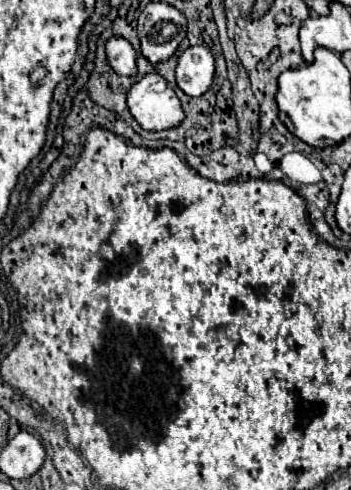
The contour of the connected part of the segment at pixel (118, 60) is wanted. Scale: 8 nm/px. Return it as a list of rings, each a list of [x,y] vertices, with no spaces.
[[[111,36],[107,40],[105,52],[107,52],[109,66],[117,74],[125,74],[125,76],[133,76],[135,74],[135,70],[137,70],[137,66],[135,66],[135,50],[125,38]]]

